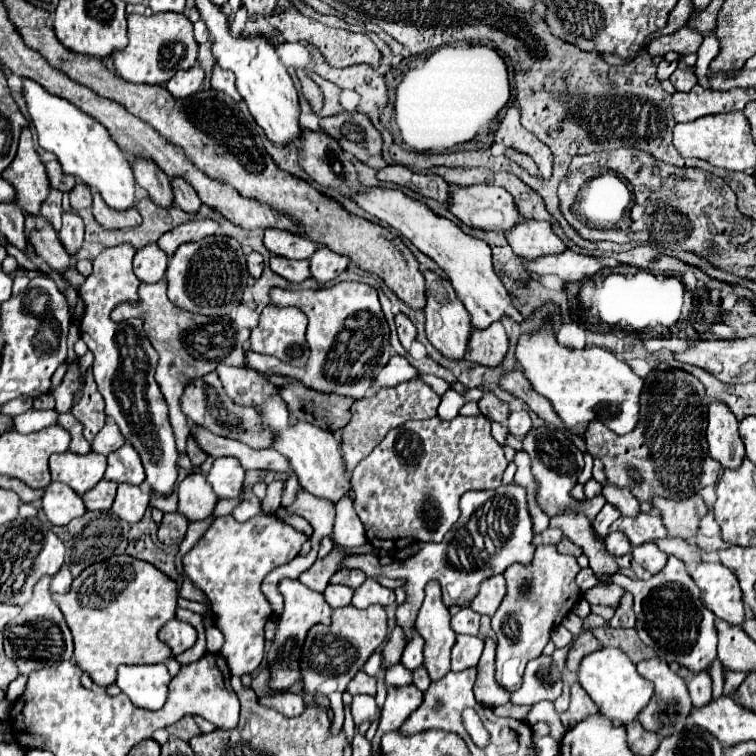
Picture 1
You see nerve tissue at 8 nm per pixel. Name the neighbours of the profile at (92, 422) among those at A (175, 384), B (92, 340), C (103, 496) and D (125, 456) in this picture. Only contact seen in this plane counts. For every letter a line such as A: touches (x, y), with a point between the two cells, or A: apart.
A: apart
B: touches (99, 391)
C: apart
D: apart

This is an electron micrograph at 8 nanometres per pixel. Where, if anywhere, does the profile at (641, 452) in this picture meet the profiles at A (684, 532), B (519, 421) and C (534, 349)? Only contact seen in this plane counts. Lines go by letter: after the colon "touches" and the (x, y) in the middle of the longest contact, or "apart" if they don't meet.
A: touches (673, 498)
B: apart
C: touches (632, 429)

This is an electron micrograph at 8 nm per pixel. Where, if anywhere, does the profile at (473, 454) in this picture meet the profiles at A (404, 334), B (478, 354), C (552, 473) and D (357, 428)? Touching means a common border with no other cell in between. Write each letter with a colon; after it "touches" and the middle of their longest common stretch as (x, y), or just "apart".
A: apart
B: apart
C: apart
D: touches (387, 433)

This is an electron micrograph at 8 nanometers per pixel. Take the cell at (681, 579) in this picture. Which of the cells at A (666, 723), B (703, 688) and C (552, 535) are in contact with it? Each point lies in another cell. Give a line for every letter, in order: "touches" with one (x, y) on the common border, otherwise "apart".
A: touches (663, 659)
B: touches (699, 672)
C: apart

